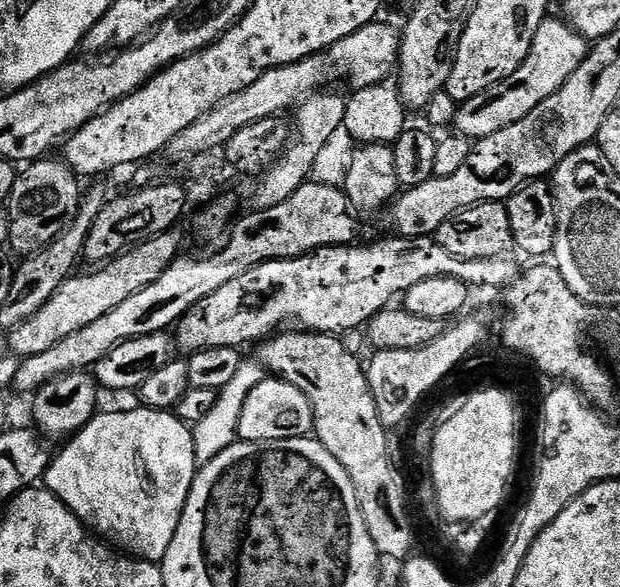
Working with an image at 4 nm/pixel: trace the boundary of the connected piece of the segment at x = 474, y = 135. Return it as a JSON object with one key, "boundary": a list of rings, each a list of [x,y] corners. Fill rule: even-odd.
{"boundary":[[[547,18],[540,26],[540,30],[536,30],[532,50],[528,54],[528,58],[524,58],[524,62],[520,66],[520,70],[516,70],[516,74],[504,78],[504,82],[500,82],[495,88],[489,88],[484,94],[476,94],[476,98],[461,101],[453,122],[457,135],[466,136],[470,141],[477,142],[488,138],[488,134],[496,134],[496,130],[504,130],[504,126],[512,126],[512,122],[520,122],[520,118],[528,118],[528,114],[532,110],[536,110],[536,106],[540,106],[540,102],[544,102],[544,98],[552,98],[552,94],[556,94],[556,90],[560,90],[560,86],[564,86],[564,82],[568,82],[568,78],[572,78],[572,74],[576,74],[580,62],[584,62],[590,49],[591,45],[586,39],[580,34],[576,34],[576,30],[572,30],[569,24],[558,18],[555,20]]]}

